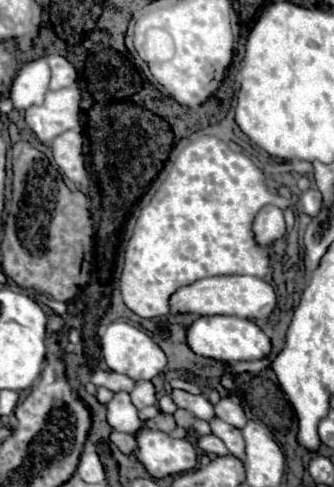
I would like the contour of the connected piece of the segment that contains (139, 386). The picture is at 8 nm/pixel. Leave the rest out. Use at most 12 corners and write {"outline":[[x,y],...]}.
{"outline":[[136,382],[130,398],[136,408],[156,404],[154,384]]}

